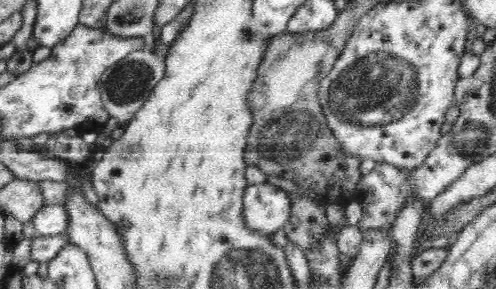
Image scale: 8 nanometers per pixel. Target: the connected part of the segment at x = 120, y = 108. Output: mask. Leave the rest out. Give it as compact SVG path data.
M143 49L127 55L115 66L108 67L99 80L99 90L104 109L110 114L110 117L117 119L119 126L122 127L134 117L156 84L164 78L165 73L165 58L157 57L153 51Z

